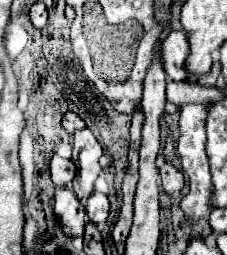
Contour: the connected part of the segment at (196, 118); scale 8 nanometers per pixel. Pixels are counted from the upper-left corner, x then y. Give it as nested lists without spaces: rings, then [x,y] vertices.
[[[185,105],[181,107],[181,119],[179,119],[179,139],[177,139],[177,155],[181,157],[183,173],[189,181],[189,193],[181,201],[181,209],[189,217],[203,217],[211,211],[211,171],[209,171],[209,159],[205,153],[205,119],[207,119],[207,107],[205,105]]]

